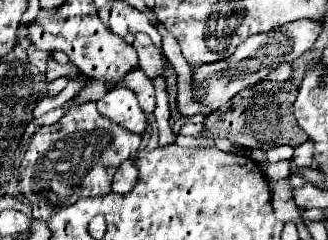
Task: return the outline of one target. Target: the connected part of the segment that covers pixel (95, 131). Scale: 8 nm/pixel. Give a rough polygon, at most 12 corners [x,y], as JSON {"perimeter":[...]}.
{"perimeter":[[85,102],[35,132],[19,194],[47,222],[109,194],[141,136]]}

